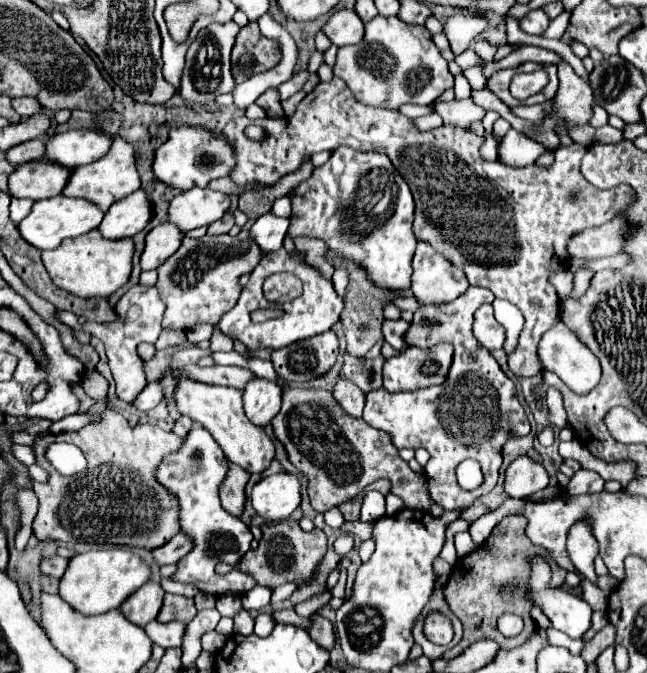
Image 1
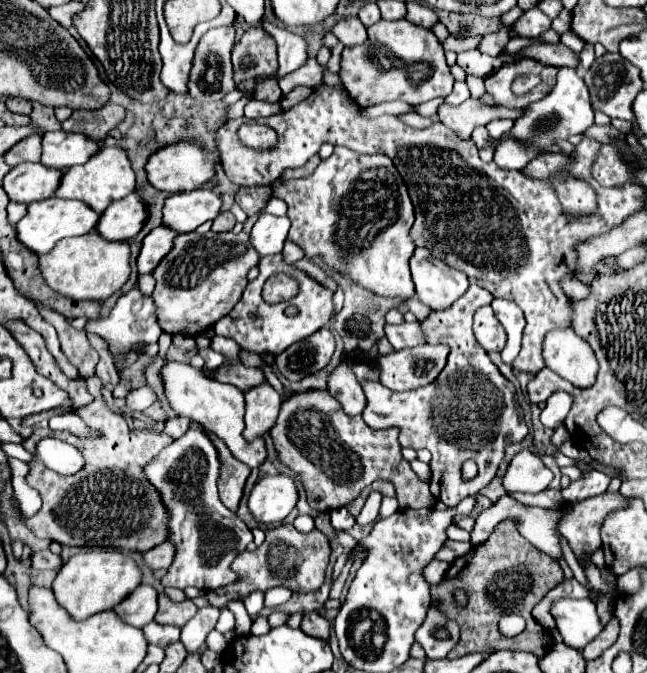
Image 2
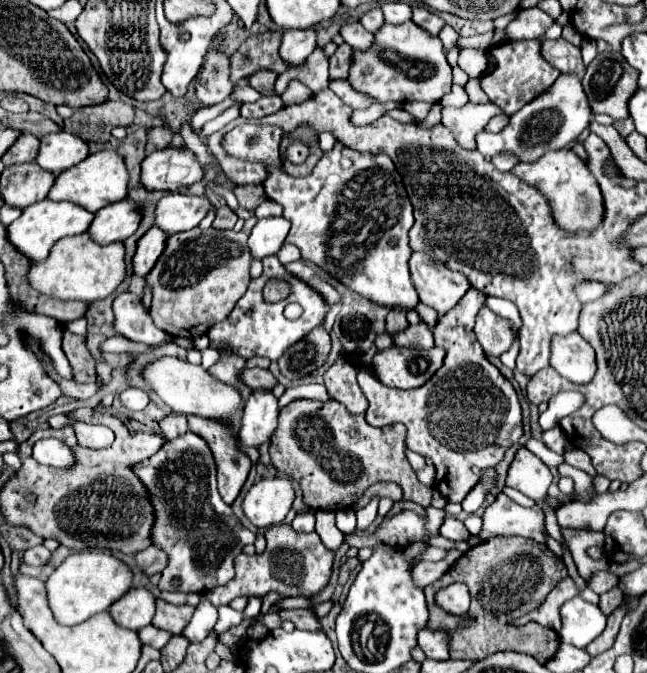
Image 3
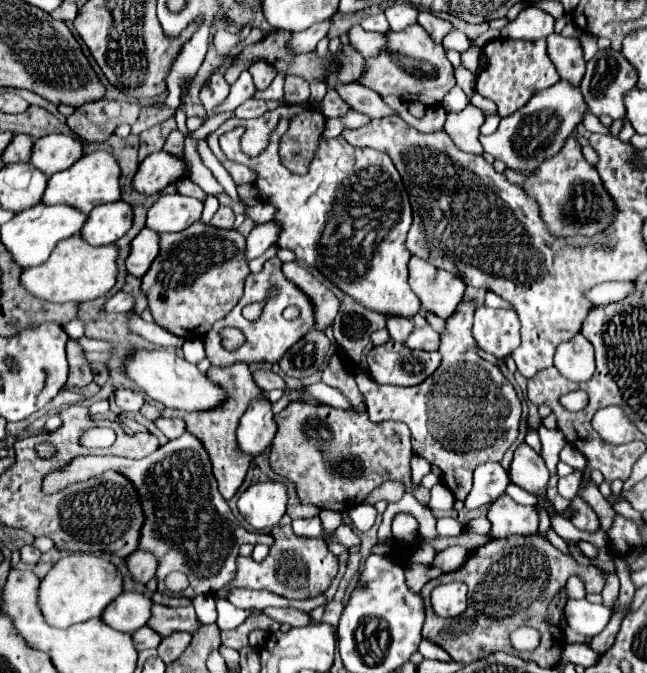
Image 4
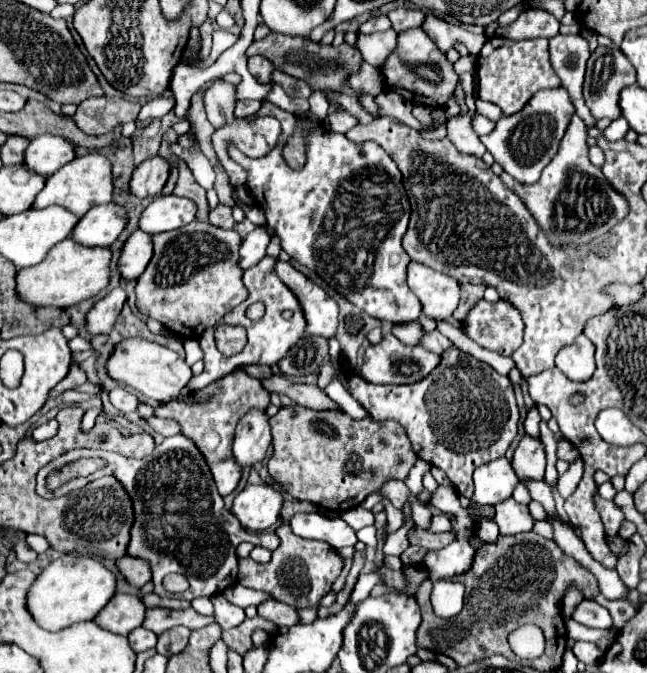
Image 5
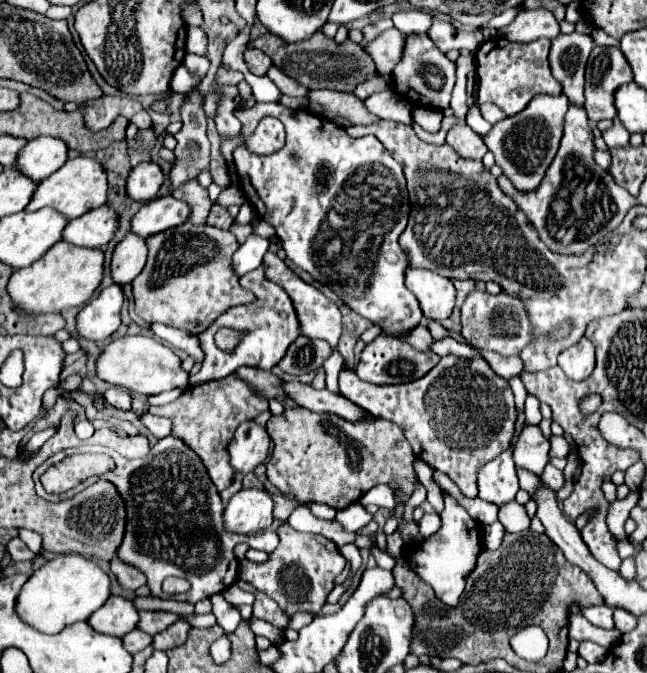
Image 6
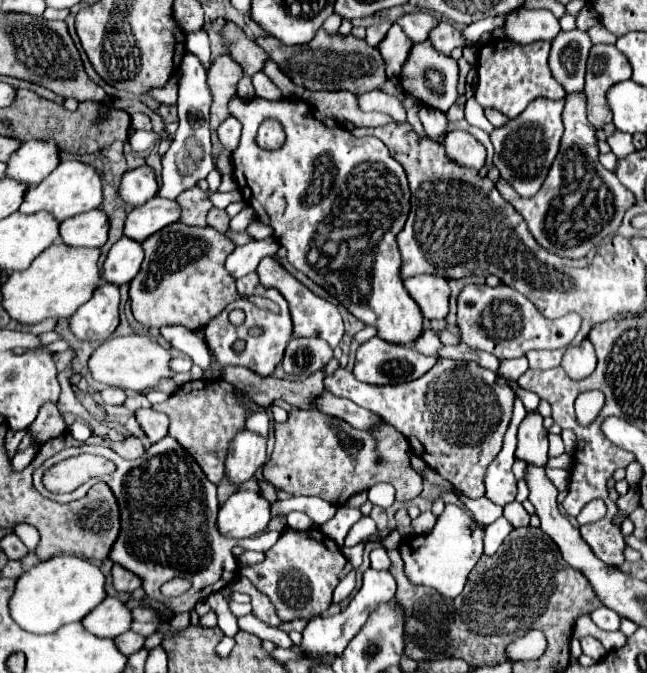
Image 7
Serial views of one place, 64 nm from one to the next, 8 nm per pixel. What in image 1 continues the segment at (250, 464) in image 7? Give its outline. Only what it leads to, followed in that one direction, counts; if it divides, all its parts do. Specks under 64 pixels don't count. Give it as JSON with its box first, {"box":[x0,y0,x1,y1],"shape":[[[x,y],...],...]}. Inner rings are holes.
{"box":[244,378,282,428],"shape":[[[254,378],[244,388],[244,410],[252,424],[266,428],[280,412],[282,386],[264,378]]]}

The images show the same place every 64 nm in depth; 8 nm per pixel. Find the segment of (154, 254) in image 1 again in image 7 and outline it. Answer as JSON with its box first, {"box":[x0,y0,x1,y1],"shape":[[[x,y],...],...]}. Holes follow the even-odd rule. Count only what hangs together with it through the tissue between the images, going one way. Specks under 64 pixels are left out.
{"box":[104,238,144,284],"shape":[[[120,238],[108,252],[104,260],[104,280],[110,284],[126,284],[130,282],[142,264],[144,252],[142,246],[130,238]]]}

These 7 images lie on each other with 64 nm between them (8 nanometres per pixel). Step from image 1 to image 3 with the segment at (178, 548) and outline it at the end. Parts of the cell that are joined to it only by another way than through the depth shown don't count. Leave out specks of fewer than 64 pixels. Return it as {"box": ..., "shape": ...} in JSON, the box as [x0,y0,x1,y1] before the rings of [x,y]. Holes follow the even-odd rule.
{"box":[134,546,166,578],"shape":[[[150,546],[144,552],[138,552],[134,556],[134,562],[150,578],[150,576],[154,576],[154,574],[158,574],[158,572],[164,570],[164,566],[166,566],[166,554],[160,548]]]}

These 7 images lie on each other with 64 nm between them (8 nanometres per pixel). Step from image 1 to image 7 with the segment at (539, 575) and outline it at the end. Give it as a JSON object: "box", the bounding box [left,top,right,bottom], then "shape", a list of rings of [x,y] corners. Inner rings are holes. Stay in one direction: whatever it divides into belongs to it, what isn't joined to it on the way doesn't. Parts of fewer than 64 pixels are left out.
{"box":[590,606,622,632],"shape":[[[600,606],[598,610],[594,610],[594,612],[590,614],[590,618],[592,618],[592,622],[594,622],[598,628],[608,630],[608,632],[618,630],[618,628],[620,628],[620,620],[622,620],[622,616],[620,616],[618,612],[612,612],[612,610],[606,608],[606,606]]]}

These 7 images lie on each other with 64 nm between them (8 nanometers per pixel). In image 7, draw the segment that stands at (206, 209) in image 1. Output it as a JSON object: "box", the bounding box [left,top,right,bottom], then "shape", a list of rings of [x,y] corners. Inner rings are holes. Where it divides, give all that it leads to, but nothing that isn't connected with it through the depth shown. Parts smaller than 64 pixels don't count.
{"box":[124,196,180,242],"shape":[[[160,196],[150,198],[146,204],[136,206],[126,222],[124,222],[124,236],[144,242],[154,232],[162,230],[164,226],[176,222],[180,218],[180,208],[174,200],[166,200]]]}

